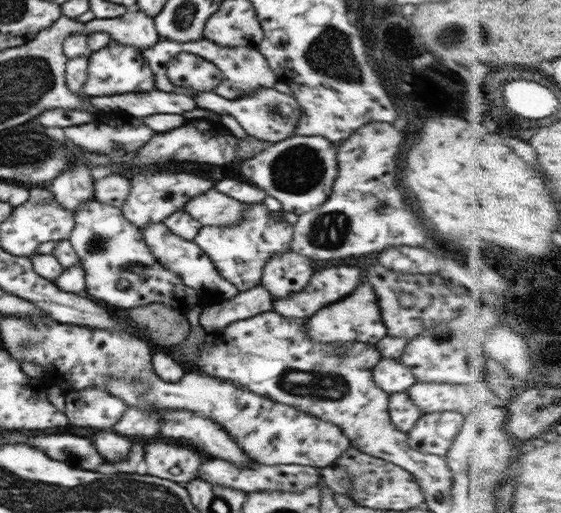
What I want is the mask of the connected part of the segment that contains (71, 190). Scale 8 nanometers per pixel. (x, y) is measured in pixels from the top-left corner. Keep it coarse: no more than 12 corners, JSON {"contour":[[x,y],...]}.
{"contour":[[70,165],[48,184],[67,211],[96,199],[93,169]]}

